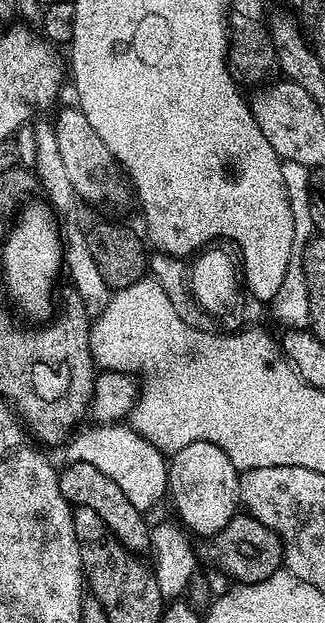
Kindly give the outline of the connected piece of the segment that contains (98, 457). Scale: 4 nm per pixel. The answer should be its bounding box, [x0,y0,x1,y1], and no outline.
[65,426,165,510]

